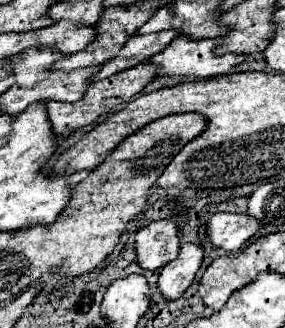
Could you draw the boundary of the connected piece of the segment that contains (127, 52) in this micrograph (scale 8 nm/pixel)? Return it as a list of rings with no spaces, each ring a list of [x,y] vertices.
[[[169,29],[169,31],[157,31],[157,33],[149,33],[149,35],[131,37],[115,59],[101,65],[101,71],[93,77],[93,81],[103,81],[111,75],[121,73],[123,69],[131,69],[139,63],[145,63],[147,59],[151,59],[153,55],[163,51],[179,35],[181,35],[181,31]]]

